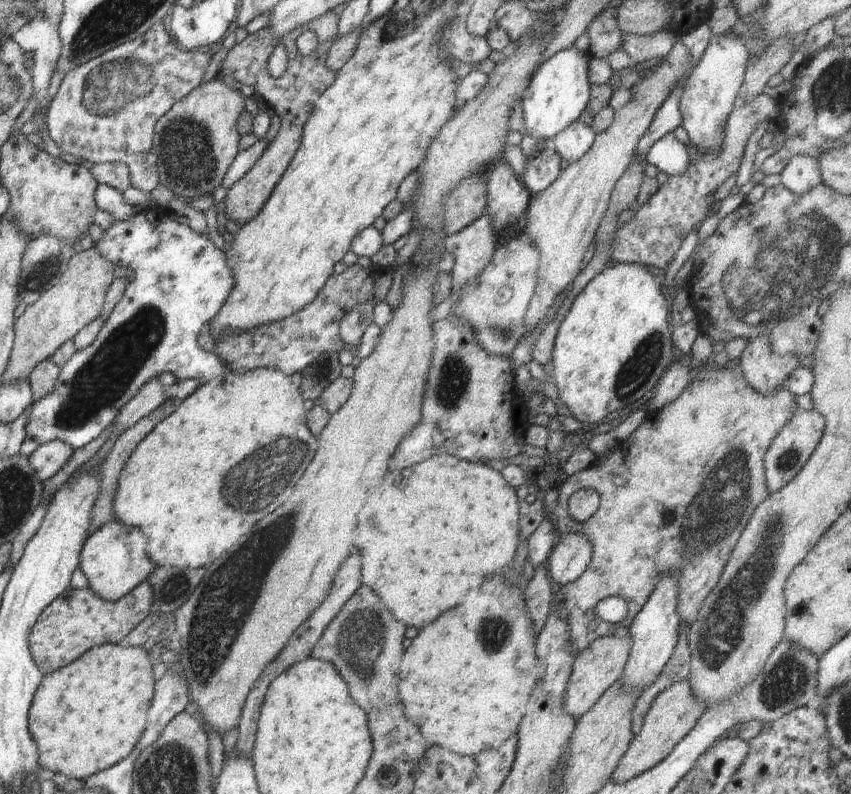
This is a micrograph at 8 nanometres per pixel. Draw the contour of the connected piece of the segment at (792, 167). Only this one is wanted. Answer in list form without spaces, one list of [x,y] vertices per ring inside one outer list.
[[[794,156],[782,175],[782,185],[790,192],[802,196],[823,183],[820,166],[810,156]]]

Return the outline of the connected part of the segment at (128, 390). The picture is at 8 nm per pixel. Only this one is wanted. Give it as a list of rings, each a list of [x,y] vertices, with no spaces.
[[[158,206],[129,215],[128,220],[114,220],[112,226],[104,230],[102,238],[93,247],[108,262],[117,266],[120,272],[124,272],[123,275],[132,270],[134,280],[129,282],[124,278],[124,296],[105,320],[94,342],[88,348],[78,350],[68,363],[62,366],[54,391],[31,404],[24,432],[26,438],[33,439],[40,445],[60,440],[72,450],[86,446],[102,434],[116,418],[116,414],[136,396],[136,392],[146,382],[165,372],[171,372],[178,382],[187,379],[199,381],[200,378],[208,382],[232,373],[240,374],[238,370],[233,372],[226,360],[212,355],[208,348],[198,344],[200,329],[218,314],[234,288],[234,278],[226,264],[224,252],[216,248],[208,237],[201,236],[192,228],[173,220]]]

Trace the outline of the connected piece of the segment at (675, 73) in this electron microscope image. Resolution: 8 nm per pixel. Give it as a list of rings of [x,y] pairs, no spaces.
[[[681,41],[676,42],[668,52],[667,60],[660,66],[650,69],[650,76],[640,80],[630,89],[632,98],[628,100],[628,104],[613,112],[612,126],[606,132],[595,136],[592,148],[580,160],[572,162],[568,168],[562,170],[558,179],[546,190],[532,195],[527,209],[528,222],[524,234],[532,240],[534,248],[538,250],[540,261],[536,272],[534,297],[524,320],[524,338],[538,324],[542,324],[556,297],[564,293],[581,272],[584,254],[595,241],[614,186],[628,170],[636,146],[648,131],[658,108],[670,96],[670,90],[678,86],[678,78],[682,78],[688,72],[688,68],[690,54]]]

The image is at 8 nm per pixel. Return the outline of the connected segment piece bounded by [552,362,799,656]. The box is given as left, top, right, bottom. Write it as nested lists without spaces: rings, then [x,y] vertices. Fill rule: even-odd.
[[[730,362],[729,365],[724,367],[718,367],[712,363],[699,364],[698,372],[696,372],[696,378],[708,378],[708,380],[692,380],[688,384],[688,388],[682,392],[681,396],[676,398],[675,402],[672,402],[668,408],[662,408],[662,410],[656,410],[656,412],[650,412],[648,418],[644,420],[643,424],[640,424],[628,439],[619,443],[618,447],[614,447],[614,452],[600,464],[600,466],[586,467],[580,471],[568,474],[568,478],[564,482],[560,483],[560,486],[556,488],[558,491],[558,501],[554,508],[554,519],[552,521],[557,532],[557,539],[559,536],[570,533],[582,534],[586,536],[586,540],[590,542],[590,546],[594,546],[594,556],[586,571],[574,582],[570,582],[564,585],[560,585],[554,588],[554,598],[556,602],[562,602],[564,608],[566,608],[566,620],[568,620],[568,638],[570,638],[570,644],[576,652],[576,656],[591,646],[594,640],[604,635],[614,634],[617,627],[629,628],[630,624],[634,621],[634,618],[638,615],[638,612],[647,604],[650,594],[654,592],[656,584],[666,576],[666,574],[678,574],[678,598],[676,598],[676,612],[680,616],[680,622],[682,624],[682,635],[680,638],[686,641],[685,632],[698,620],[698,614],[706,601],[706,598],[710,595],[710,592],[714,590],[718,580],[720,580],[722,572],[730,559],[730,554],[734,549],[734,546],[738,543],[744,528],[748,525],[754,510],[758,507],[758,504],[762,504],[764,500],[769,496],[766,488],[766,480],[764,474],[764,456],[770,448],[770,444],[774,441],[774,438],[782,431],[782,428],[788,423],[788,420],[795,414],[798,408],[796,396],[793,395],[784,386],[774,392],[772,396],[762,396],[758,392],[754,391],[754,388],[750,388],[750,384],[746,384],[744,376],[742,376],[742,370],[739,368],[737,362]],[[620,476],[624,479],[624,486],[616,486],[614,483],[614,477]],[[591,489],[596,490],[600,494],[600,507],[594,516],[586,522],[578,522],[572,518],[572,514],[568,512],[568,504],[570,496],[578,490]],[[610,596],[618,596],[626,602],[628,606],[628,612],[626,612],[626,618],[618,623],[608,623],[599,618],[594,612],[594,608],[598,602],[610,598]]]

